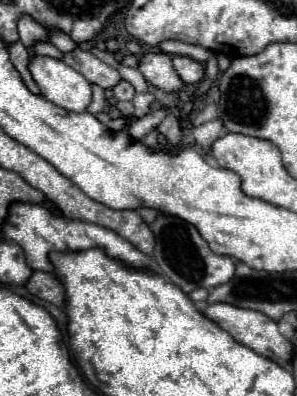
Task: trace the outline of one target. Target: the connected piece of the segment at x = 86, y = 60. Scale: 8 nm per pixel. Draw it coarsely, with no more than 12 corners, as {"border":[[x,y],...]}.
{"border":[[75,49],[63,61],[89,83],[113,89],[119,71],[93,53]]}

